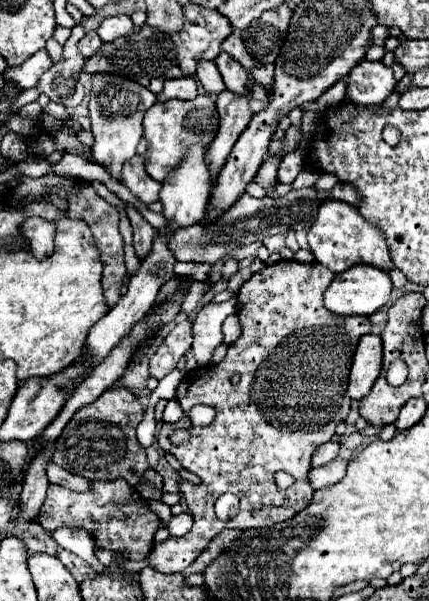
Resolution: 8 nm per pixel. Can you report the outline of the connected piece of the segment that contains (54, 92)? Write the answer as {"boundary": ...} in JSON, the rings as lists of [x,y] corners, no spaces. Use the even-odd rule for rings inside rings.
{"boundary":[[[77,23],[71,29],[71,37],[63,45],[63,59],[51,65],[51,69],[47,69],[37,83],[39,93],[45,93],[51,101],[65,107],[75,107],[83,99],[83,87],[79,87],[79,73],[85,65],[85,57],[77,49],[77,43],[83,35],[85,29],[81,23]]]}

